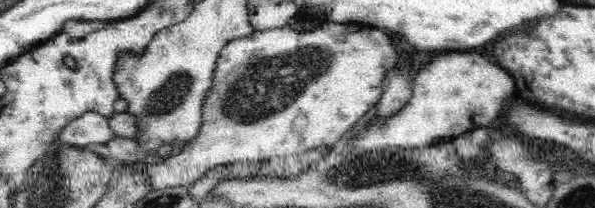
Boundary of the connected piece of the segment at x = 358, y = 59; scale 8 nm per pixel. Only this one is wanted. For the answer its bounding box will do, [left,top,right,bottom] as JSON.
[143,23,399,190]

